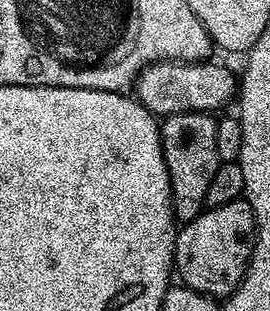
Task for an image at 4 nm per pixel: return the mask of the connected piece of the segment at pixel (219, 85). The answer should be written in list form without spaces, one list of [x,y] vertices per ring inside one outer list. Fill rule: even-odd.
[[[214,61],[199,63],[153,63],[137,75],[135,98],[154,116],[178,115],[184,111],[208,111],[217,113],[220,107],[234,102],[239,91],[239,79],[229,67]],[[137,91],[137,92],[136,92]]]

